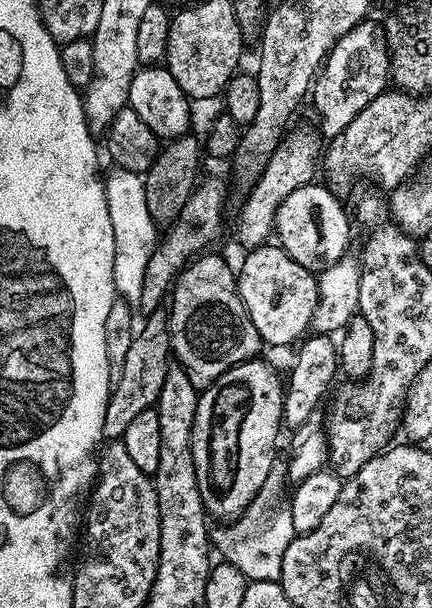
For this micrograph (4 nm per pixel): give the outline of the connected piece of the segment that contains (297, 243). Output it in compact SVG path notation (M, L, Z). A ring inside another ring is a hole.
M317 185L295 188L295 192L279 204L275 223L275 238L281 249L286 250L291 260L314 272L326 270L331 262L337 262L346 253L345 229L349 226L340 200L327 187Z

